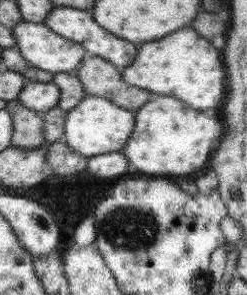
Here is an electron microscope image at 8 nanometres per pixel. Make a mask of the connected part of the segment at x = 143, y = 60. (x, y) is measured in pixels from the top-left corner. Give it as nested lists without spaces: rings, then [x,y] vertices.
[[[187,27],[162,39],[140,43],[131,65],[121,71],[122,80],[156,95],[170,95],[187,106],[212,113],[225,99],[225,70],[222,51]]]

